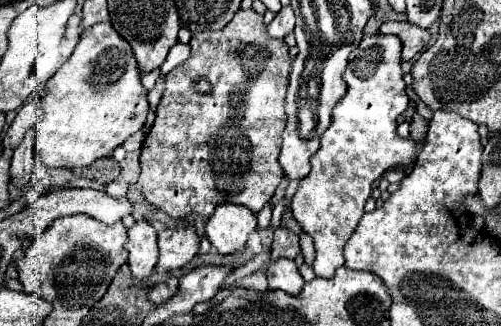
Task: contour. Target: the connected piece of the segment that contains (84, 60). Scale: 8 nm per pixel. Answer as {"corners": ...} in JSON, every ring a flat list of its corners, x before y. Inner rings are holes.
{"corners":[[97,23,81,33,81,41,71,59,49,79,43,97,39,97,43,119,37,125,35,155,47,167,85,167,95,159,109,157,129,135,145,125,149,103,141,83,141,69,133,57,131,45,109,23]]}

